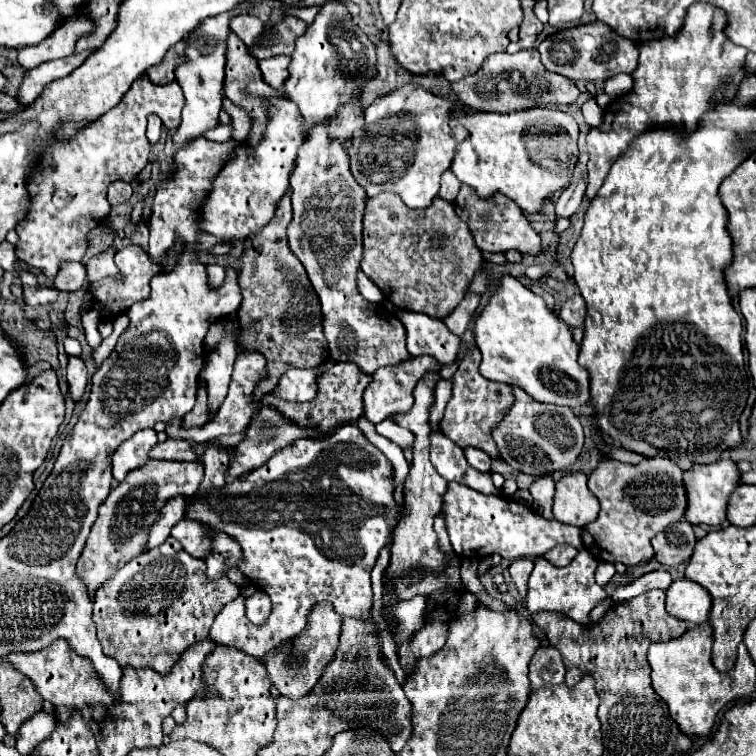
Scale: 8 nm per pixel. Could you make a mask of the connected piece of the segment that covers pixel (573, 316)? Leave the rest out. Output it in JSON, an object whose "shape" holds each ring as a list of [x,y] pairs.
{"shape":[[[575,294],[573,298],[569,298],[569,300],[561,306],[559,318],[561,318],[569,328],[583,326],[583,320],[585,320],[585,300],[583,300],[583,296]]]}

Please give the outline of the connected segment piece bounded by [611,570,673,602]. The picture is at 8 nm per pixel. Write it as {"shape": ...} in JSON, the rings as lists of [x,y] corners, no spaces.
{"shape":[[[655,570],[655,572],[649,572],[637,580],[633,580],[631,584],[627,586],[621,586],[615,590],[615,594],[611,596],[613,602],[625,602],[625,600],[631,600],[647,590],[653,590],[653,588],[659,588],[659,590],[667,590],[671,586],[673,578],[667,570]]]}

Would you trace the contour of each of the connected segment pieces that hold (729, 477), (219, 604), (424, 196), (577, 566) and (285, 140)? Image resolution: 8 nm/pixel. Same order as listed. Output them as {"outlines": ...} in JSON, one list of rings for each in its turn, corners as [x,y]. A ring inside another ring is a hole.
{"outlines":[[[[723,458],[713,464],[695,464],[691,470],[685,472],[687,498],[689,498],[685,520],[691,524],[719,526],[727,518],[727,500],[731,498],[731,492],[739,488],[739,480],[741,472],[731,458]]],[[[167,538],[159,548],[127,562],[95,592],[93,620],[105,656],[115,658],[119,666],[151,666],[159,674],[167,674],[187,646],[209,636],[215,616],[239,592],[227,576],[207,580],[205,562],[189,556],[179,542]]],[[[413,84],[377,98],[365,110],[365,130],[355,132],[347,150],[351,172],[367,196],[373,198],[379,192],[393,192],[407,208],[427,208],[439,194],[441,174],[451,166],[455,138],[449,120],[459,114],[463,114],[461,106]]],[[[579,550],[579,554],[563,568],[553,566],[545,558],[535,558],[533,564],[535,564],[535,568],[529,576],[529,588],[527,588],[527,598],[525,598],[527,610],[531,614],[535,614],[535,612],[563,612],[565,616],[573,618],[575,622],[587,624],[589,612],[607,598],[605,588],[601,588],[595,582],[597,560],[587,550]]],[[[271,98],[269,124],[259,146],[255,150],[239,146],[233,158],[217,174],[215,186],[201,210],[203,232],[209,232],[219,240],[239,240],[247,238],[251,232],[259,232],[271,220],[275,204],[289,188],[289,176],[295,168],[295,152],[303,140],[305,136],[297,106],[287,98]]]]}

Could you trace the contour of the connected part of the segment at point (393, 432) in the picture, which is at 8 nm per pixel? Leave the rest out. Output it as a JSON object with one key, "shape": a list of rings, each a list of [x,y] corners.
{"shape":[[[389,416],[389,420],[385,420],[385,422],[379,422],[379,424],[377,424],[377,432],[379,432],[381,436],[389,438],[391,442],[399,444],[403,450],[407,450],[407,448],[413,444],[411,432],[407,432],[407,430],[401,428],[399,424],[395,424],[393,416]]]}

